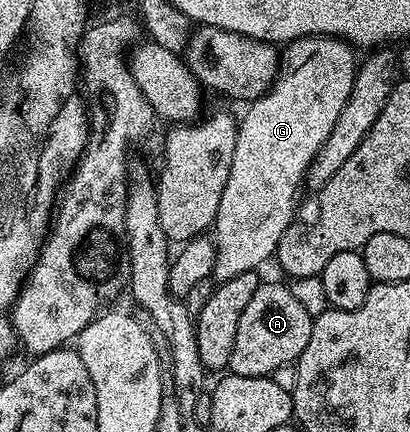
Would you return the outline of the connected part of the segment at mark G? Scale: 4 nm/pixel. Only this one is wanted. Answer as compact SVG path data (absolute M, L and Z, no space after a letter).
M304 35L291 40L290 43L284 44L283 50L280 52L277 76L273 84L267 89L267 93L263 93L257 99L252 100L246 106L249 108L246 109L245 116L240 116L237 124L235 157L231 157L231 173L227 173L227 185L223 185L223 197L219 197L219 209L212 226L212 230L217 231L217 235L215 234L217 256L215 257L212 273L212 278L217 283L225 283L231 277L239 277L239 273L257 271L268 259L270 262L276 256L279 237L283 237L283 233L289 228L289 224L294 222L293 210L297 207L297 194L303 191L305 174L309 172L313 158L319 153L323 141L327 141L327 137L331 137L331 129L335 129L335 121L339 121L339 113L343 113L343 105L347 105L347 101L351 97L351 89L359 66L358 56L355 57L353 54L355 54L354 48L346 43L344 39L337 39L334 35Z

